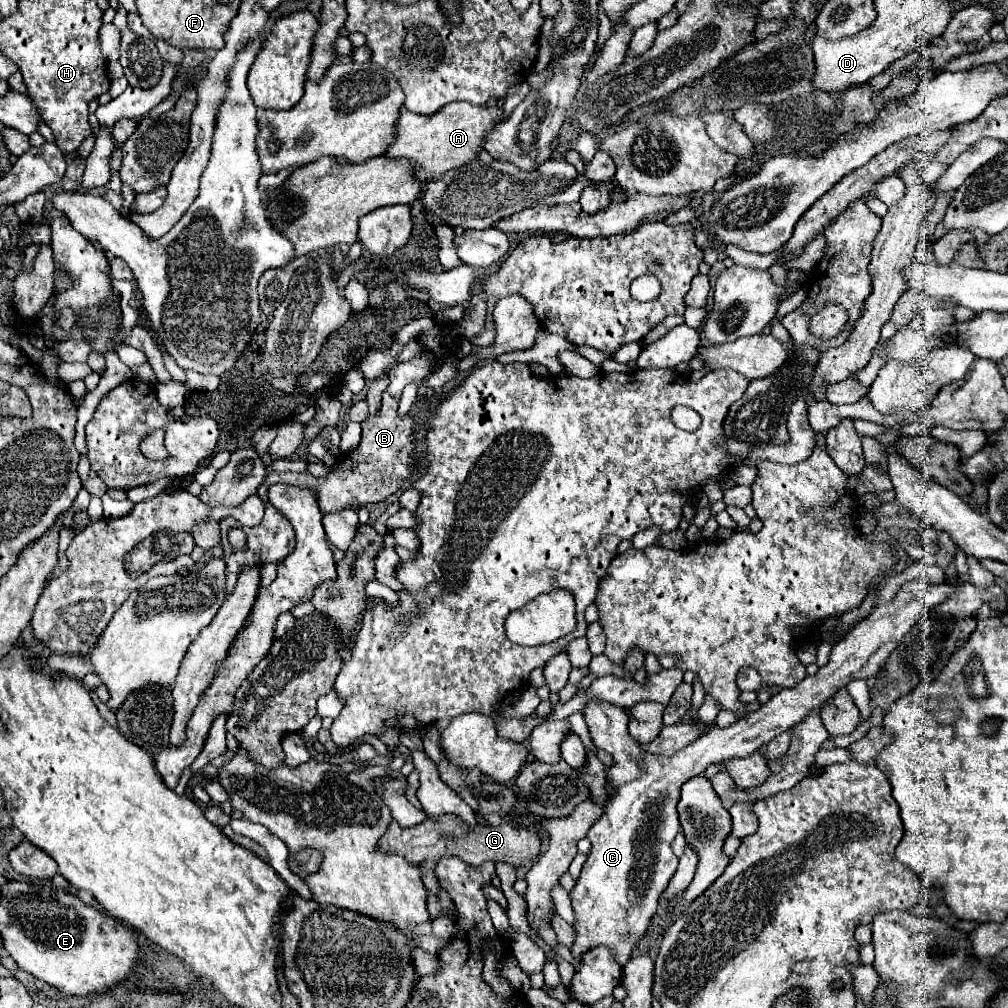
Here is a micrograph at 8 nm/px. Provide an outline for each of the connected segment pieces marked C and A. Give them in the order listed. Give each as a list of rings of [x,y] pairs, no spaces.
[[[958,573],[936,585],[922,579],[906,581],[890,603],[876,607],[870,617],[854,625],[832,647],[828,665],[818,669],[814,677],[808,675],[804,681],[800,681],[800,687],[796,685],[796,689],[780,689],[778,695],[774,695],[758,711],[750,713],[744,721],[736,721],[726,729],[712,727],[708,733],[682,747],[672,757],[646,753],[630,737],[626,727],[628,715],[620,707],[612,707],[608,703],[588,705],[588,709],[584,709],[584,719],[588,723],[590,737],[598,749],[604,749],[614,757],[612,767],[606,771],[612,801],[608,803],[604,815],[588,831],[592,849],[582,867],[580,879],[570,893],[576,917],[574,929],[578,935],[576,945],[572,945],[574,957],[580,959],[588,949],[608,945],[622,967],[632,959],[636,941],[648,929],[648,923],[656,913],[658,899],[678,869],[678,857],[670,845],[680,831],[676,805],[682,783],[704,773],[708,765],[720,765],[734,757],[752,755],[776,735],[786,733],[804,721],[828,697],[832,697],[836,689],[846,687],[848,681],[874,677],[888,655],[902,643],[904,635],[910,633],[910,629],[918,623],[918,619],[936,605],[958,595],[964,583],[964,575]]]
[[[454,101],[444,105],[440,113],[434,113],[430,117],[414,115],[408,109],[400,109],[400,117],[396,121],[396,139],[388,145],[384,157],[388,159],[406,159],[412,165],[414,177],[418,181],[430,183],[442,177],[446,171],[456,169],[460,165],[466,165],[468,161],[476,159],[482,149],[482,139],[488,131],[494,129],[494,125],[500,121],[502,109],[500,107],[476,107],[468,105],[464,101]]]

